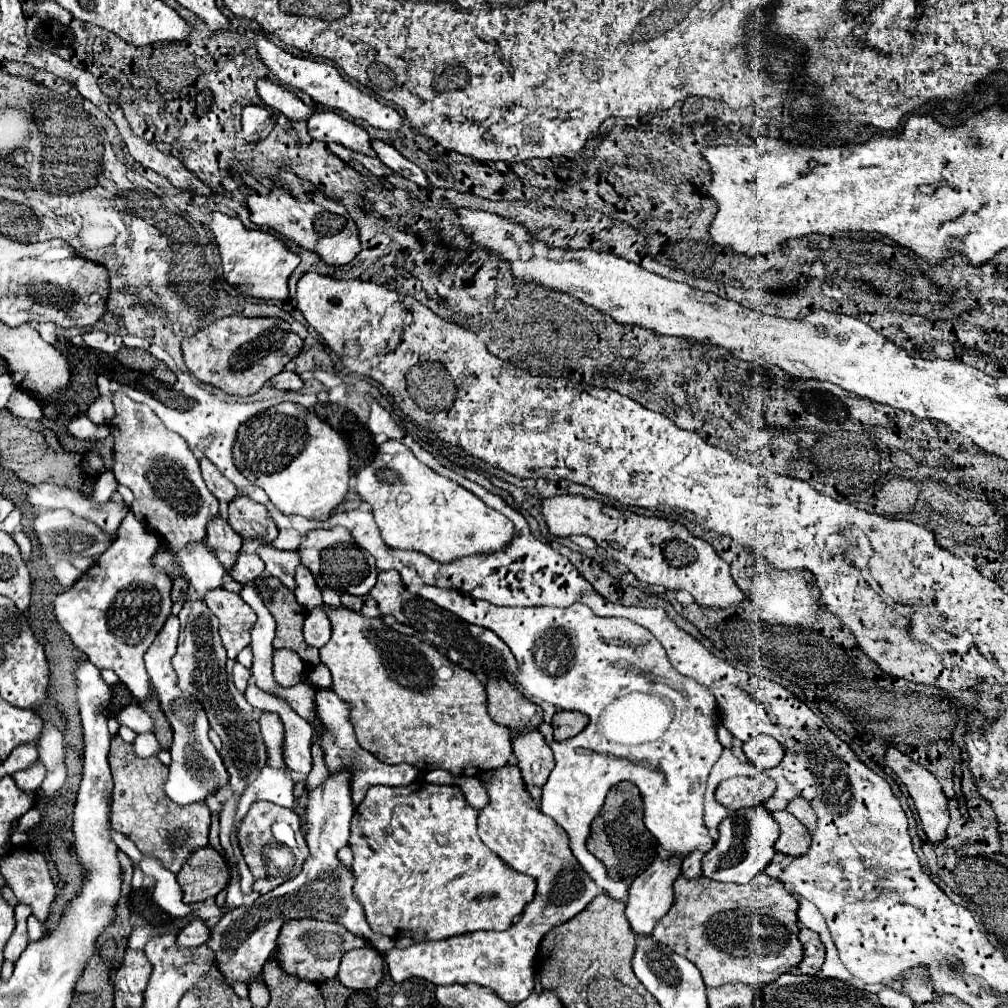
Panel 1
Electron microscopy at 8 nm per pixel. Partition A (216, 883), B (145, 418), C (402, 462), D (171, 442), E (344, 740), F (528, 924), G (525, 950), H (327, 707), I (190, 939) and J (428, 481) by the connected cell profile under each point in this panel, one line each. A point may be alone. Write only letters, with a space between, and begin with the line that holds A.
A
B D
C J
E H
F G
I

